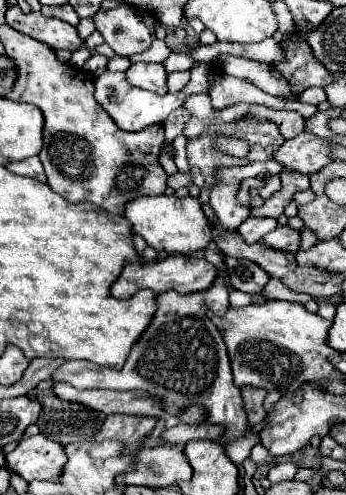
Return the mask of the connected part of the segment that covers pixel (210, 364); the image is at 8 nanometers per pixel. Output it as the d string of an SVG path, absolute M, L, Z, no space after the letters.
M212 239L208 243L204 259L210 261L212 265L216 265L216 269L218 269L218 275L216 275L214 283L210 285L209 289L190 293L190 295L181 295L174 290L160 293L156 297L156 313L154 313L150 325L144 329L140 339L132 345L132 351L130 351L124 367L120 371L112 371L110 367L100 367L92 361L66 361L60 369L56 369L54 381L66 381L66 383L74 385L76 389L144 391L150 397L158 397L162 409L172 413L172 415L180 415L188 407L200 405L200 407L204 407L204 419L200 423L210 423L210 425L222 425L224 427L220 443L226 445L226 443L232 443L232 441L238 441L238 439L246 437L246 433L250 431L250 425L248 425L248 419L246 419L240 389L232 383L232 371L230 371L230 359L228 359L228 353L226 353L226 345L222 341L220 331L216 331L216 325L208 319L208 311L223 316L230 307L228 289L226 289L226 283L224 283L226 265L224 265L224 257L222 257L222 253L216 245L216 239Z

